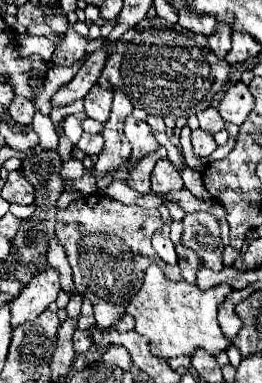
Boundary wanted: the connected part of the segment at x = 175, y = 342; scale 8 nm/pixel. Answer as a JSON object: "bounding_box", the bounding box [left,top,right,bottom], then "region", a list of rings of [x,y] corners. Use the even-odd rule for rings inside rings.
{"bounding_box":[128,263,232,359],"region":[[[154,263],[148,267],[142,289],[130,299],[128,313],[136,319],[136,333],[150,339],[150,347],[154,353],[158,353],[164,359],[180,357],[180,355],[192,355],[196,349],[206,349],[210,355],[220,355],[226,351],[232,343],[224,337],[216,313],[218,305],[224,301],[224,297],[232,291],[230,285],[222,283],[218,287],[212,287],[208,291],[198,289],[192,283],[186,281],[168,281],[160,267]]]}

